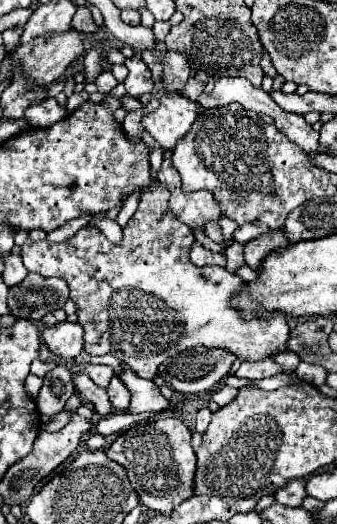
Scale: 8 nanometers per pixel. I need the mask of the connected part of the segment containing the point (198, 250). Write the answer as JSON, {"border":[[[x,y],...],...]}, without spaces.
{"border":[[[194,241],[194,245],[192,245],[190,259],[198,267],[204,267],[204,265],[220,265],[220,267],[226,267],[226,257],[222,253],[212,253],[212,251],[204,249],[198,241]]]}

